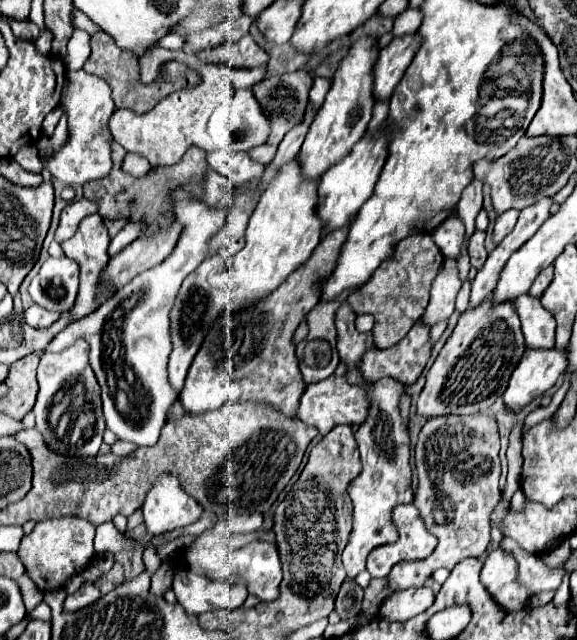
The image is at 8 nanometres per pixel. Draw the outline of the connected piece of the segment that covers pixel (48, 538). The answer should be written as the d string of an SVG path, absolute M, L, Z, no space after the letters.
M59 517L59 519L45 519L35 525L35 529L21 539L19 559L27 569L27 575L33 579L39 591L53 591L61 589L75 573L85 571L95 557L93 549L95 527L87 519L79 517Z

